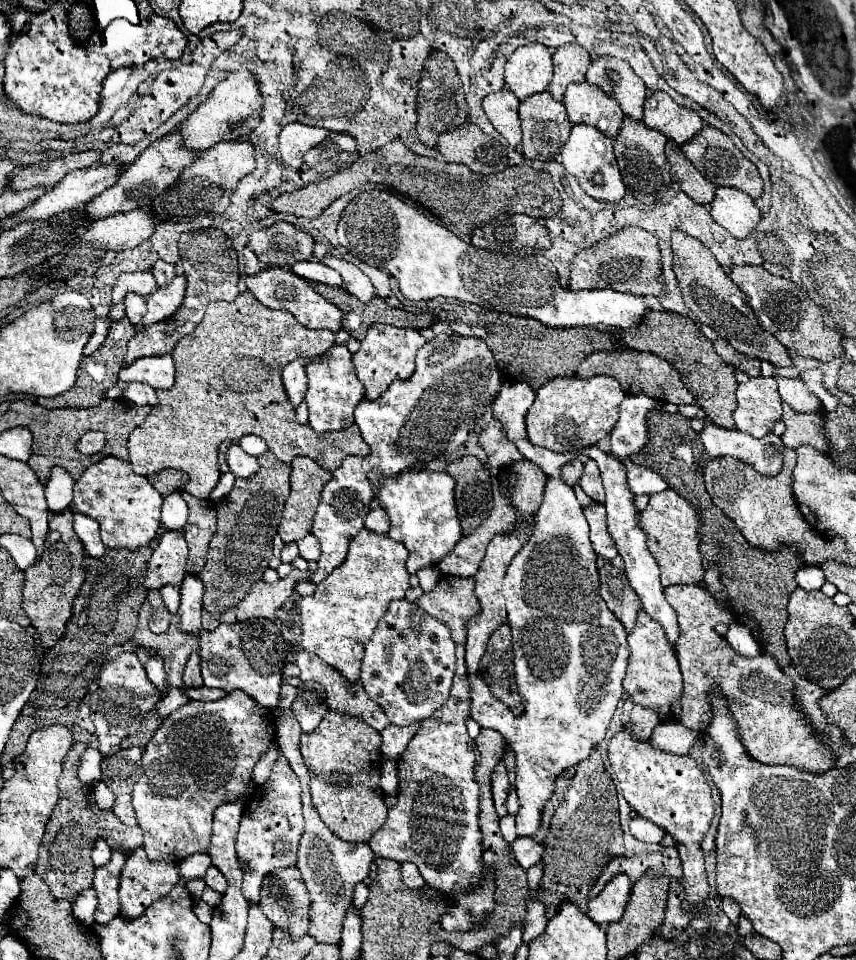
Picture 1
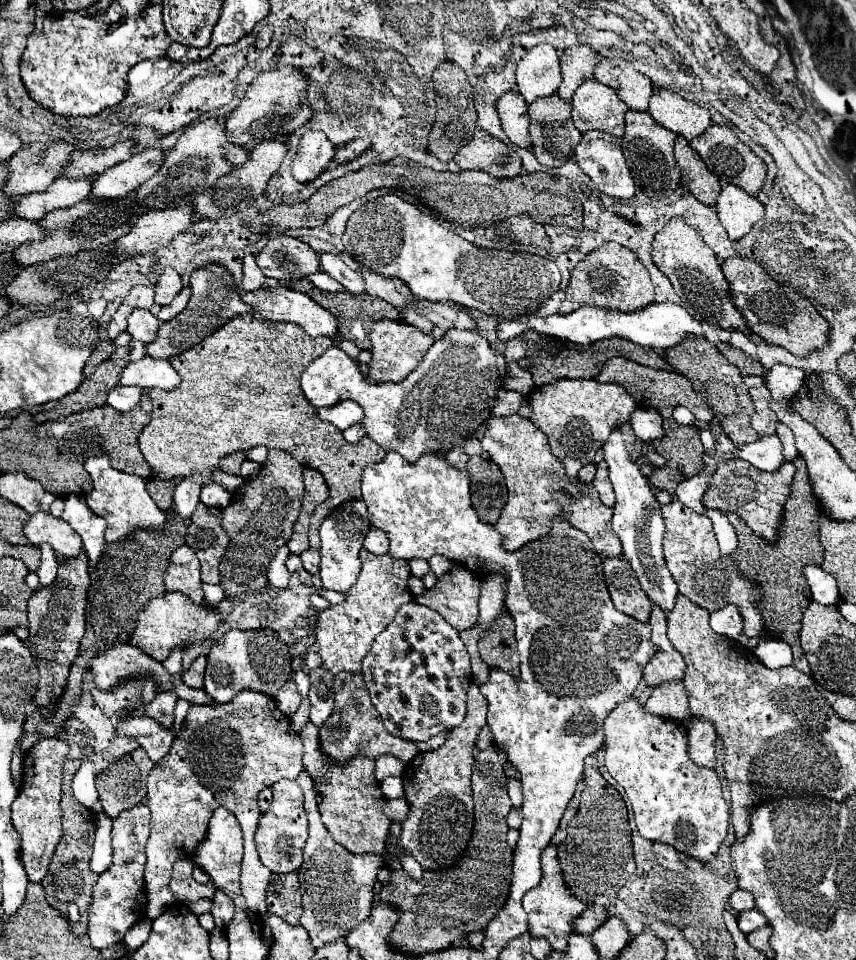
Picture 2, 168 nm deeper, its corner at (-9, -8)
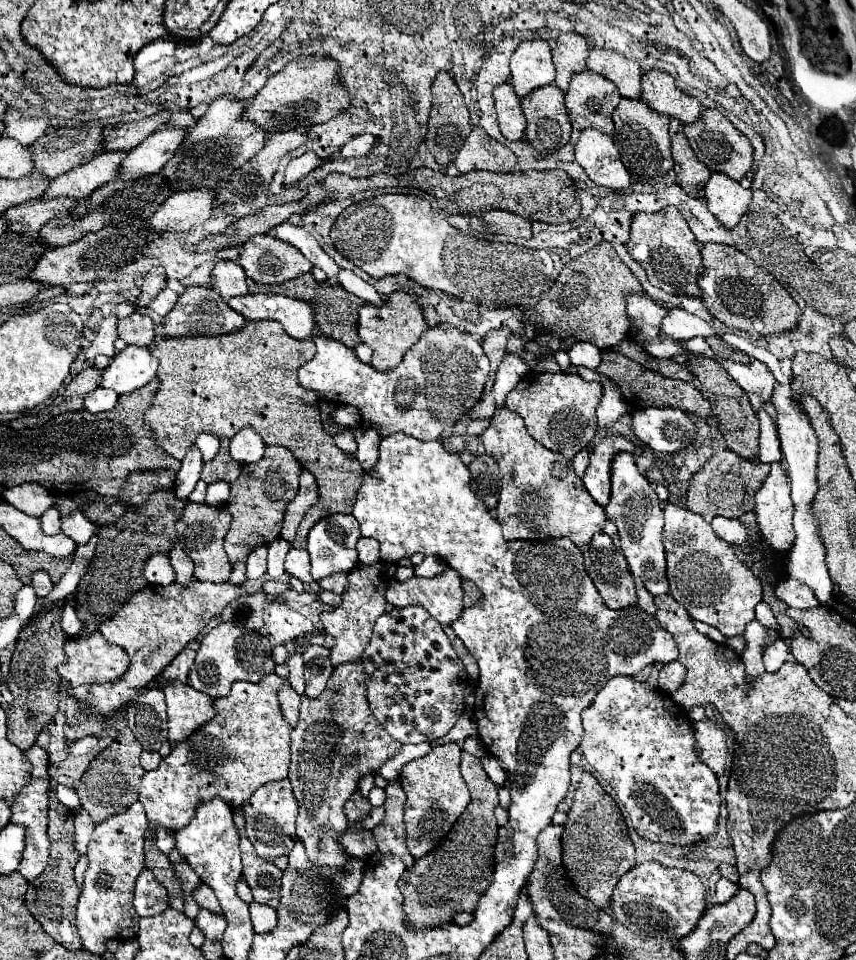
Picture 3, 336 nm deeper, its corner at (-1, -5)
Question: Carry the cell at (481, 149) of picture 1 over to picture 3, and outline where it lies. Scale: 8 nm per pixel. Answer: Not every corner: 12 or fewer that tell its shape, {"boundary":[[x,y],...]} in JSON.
{"boundary":[[473,127],[453,163],[509,173],[517,157],[509,147]]}

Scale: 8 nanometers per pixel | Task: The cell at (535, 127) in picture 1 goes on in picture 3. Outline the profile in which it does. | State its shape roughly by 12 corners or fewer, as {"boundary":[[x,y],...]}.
{"boundary":[[557,85],[521,97],[525,139],[539,155],[569,141]]}

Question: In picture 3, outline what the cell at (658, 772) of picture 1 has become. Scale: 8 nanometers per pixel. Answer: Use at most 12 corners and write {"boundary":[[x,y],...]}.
{"boundary":[[613,677],[583,757],[643,839],[715,837],[717,775],[661,689]]}

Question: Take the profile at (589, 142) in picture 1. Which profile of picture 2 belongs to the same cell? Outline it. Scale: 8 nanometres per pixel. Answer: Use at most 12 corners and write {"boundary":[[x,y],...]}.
{"boundary":[[585,132],[581,170],[607,196],[627,200],[635,182],[617,138]]}

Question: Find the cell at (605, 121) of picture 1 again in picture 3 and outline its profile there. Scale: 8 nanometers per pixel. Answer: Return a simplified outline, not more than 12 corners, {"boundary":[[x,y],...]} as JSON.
{"boundary":[[593,71],[565,93],[573,129],[613,131],[617,87]]}

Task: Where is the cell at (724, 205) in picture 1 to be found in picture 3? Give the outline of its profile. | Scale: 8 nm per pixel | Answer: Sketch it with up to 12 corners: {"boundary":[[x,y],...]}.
{"boundary":[[721,173],[707,181],[707,209],[733,229],[751,189]]}

